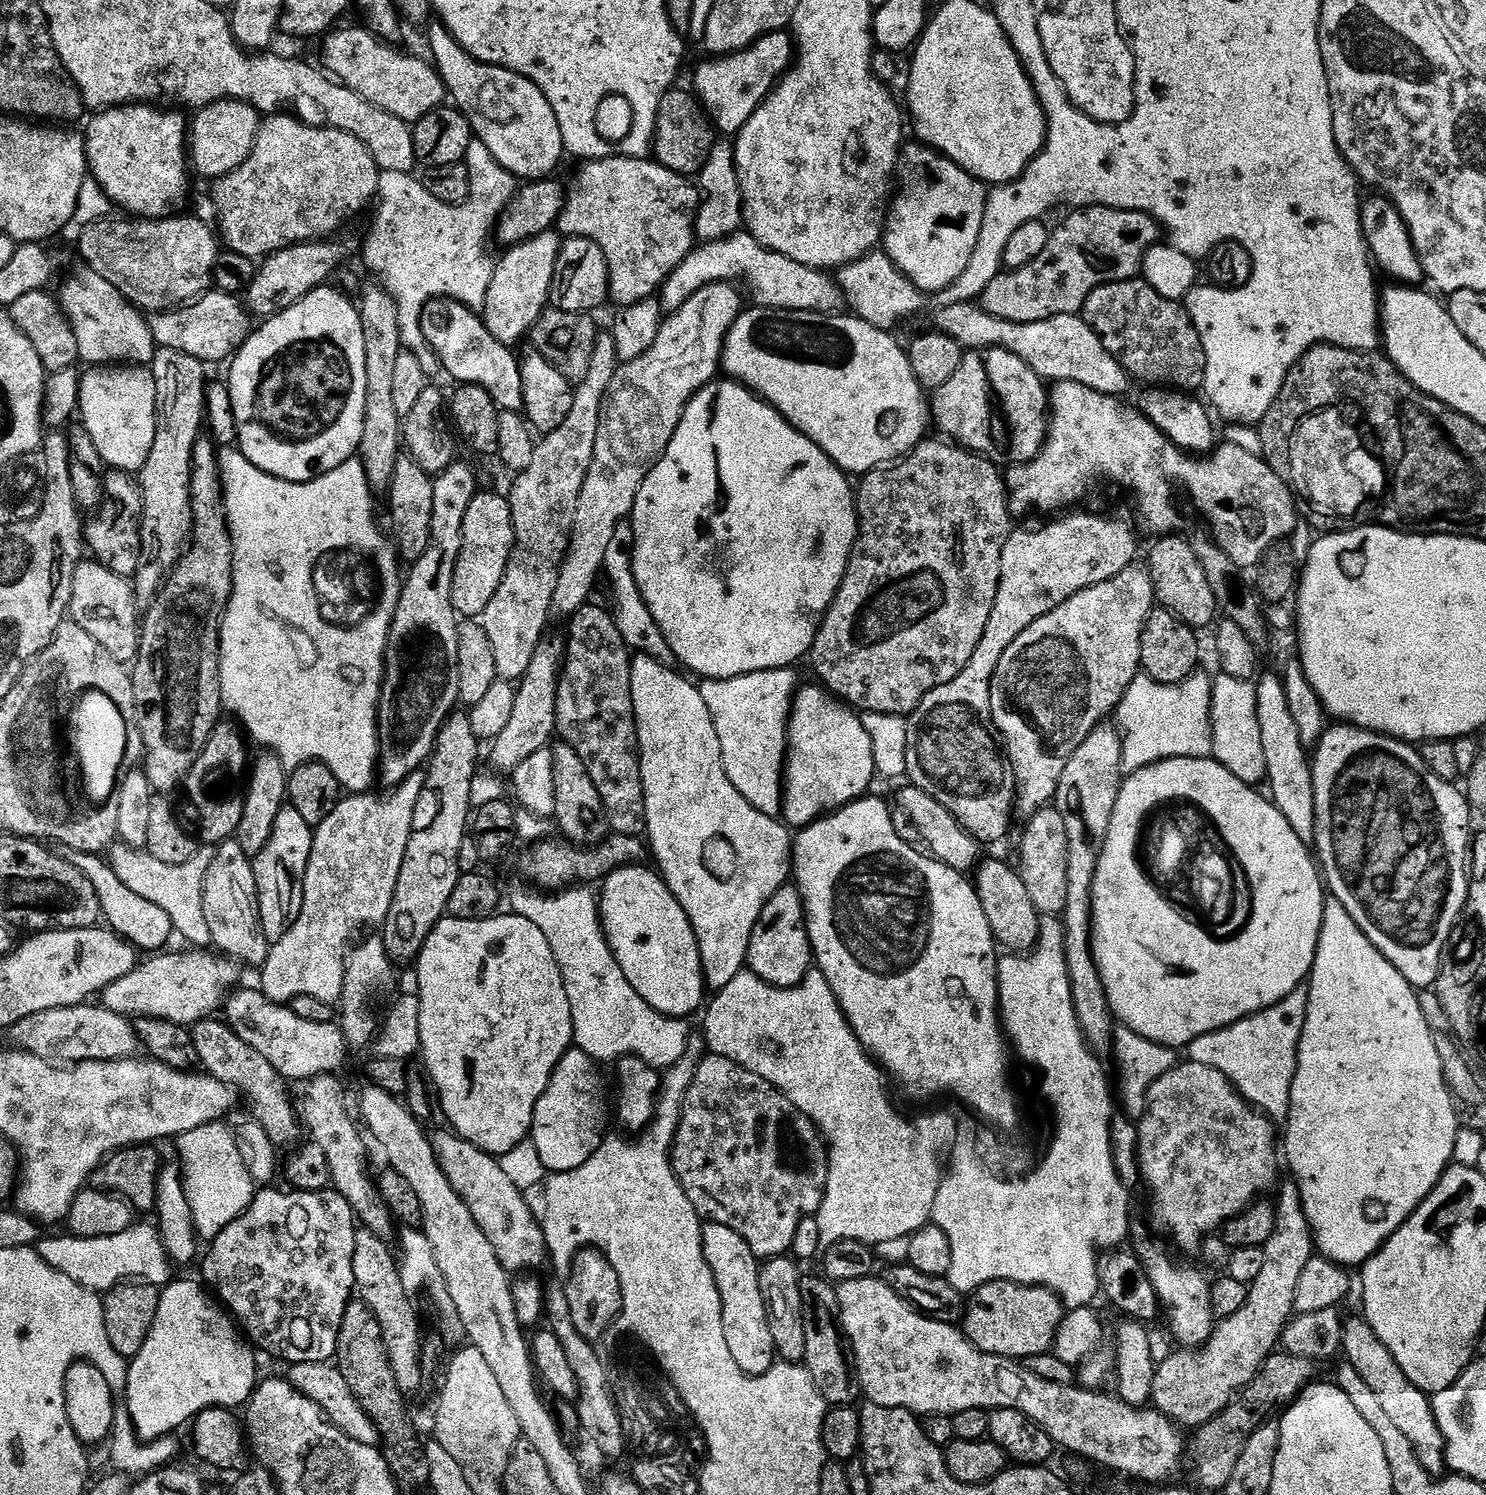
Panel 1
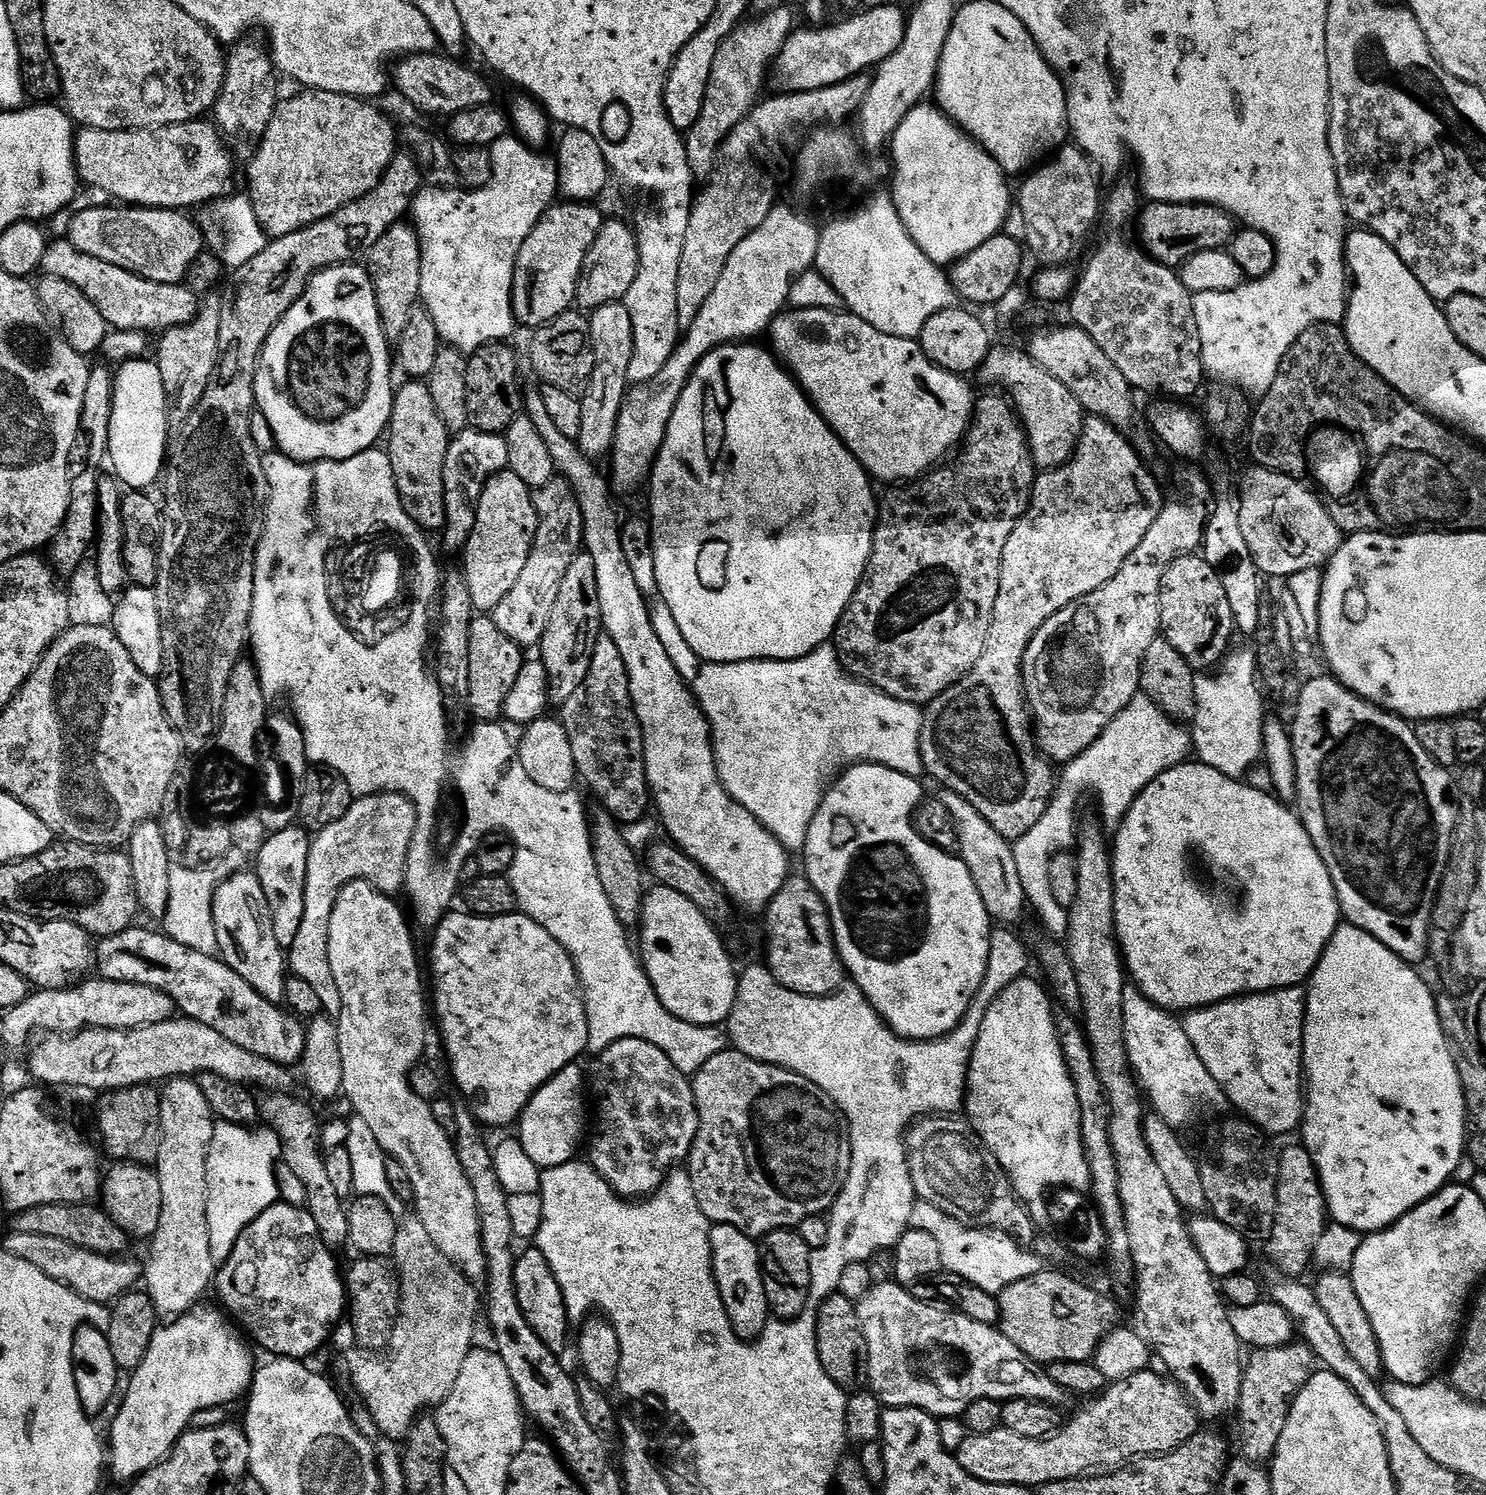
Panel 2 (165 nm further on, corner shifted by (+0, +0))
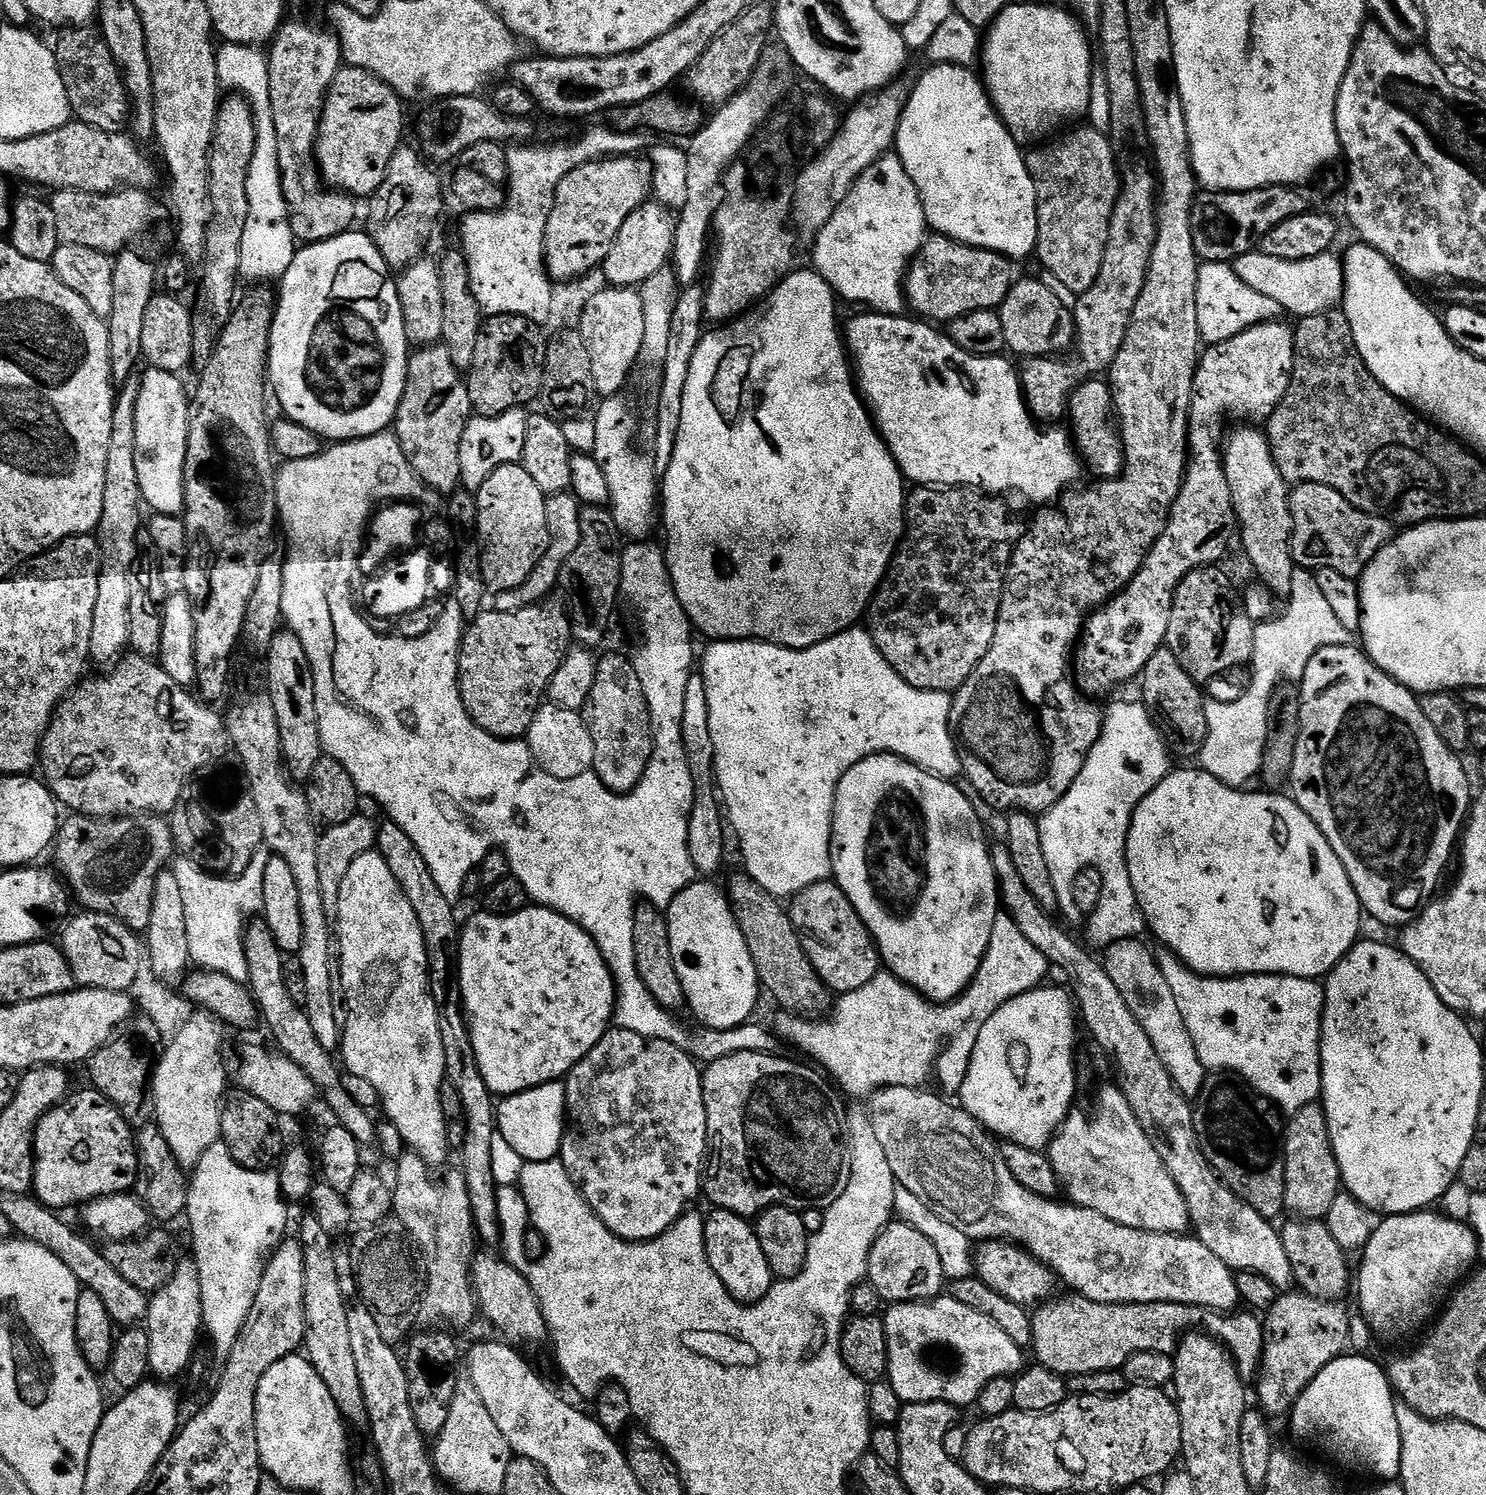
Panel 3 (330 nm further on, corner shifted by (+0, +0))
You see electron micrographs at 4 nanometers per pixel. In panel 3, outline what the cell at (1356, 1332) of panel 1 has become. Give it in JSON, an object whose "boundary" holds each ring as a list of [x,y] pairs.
{"boundary":[[[1289,1219],[1285,1228],[1279,1229],[1282,1246],[1286,1248],[1286,1258],[1290,1258],[1290,1266],[1294,1270],[1294,1281],[1299,1291],[1306,1296],[1319,1300],[1339,1301],[1340,1296],[1348,1292],[1348,1260],[1349,1257],[1334,1242],[1334,1234],[1330,1234],[1324,1220]]]}

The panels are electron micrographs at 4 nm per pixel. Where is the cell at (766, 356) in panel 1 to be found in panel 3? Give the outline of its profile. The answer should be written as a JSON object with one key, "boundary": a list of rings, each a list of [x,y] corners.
{"boundary":[[[871,310],[863,314],[865,316],[856,316],[846,324],[846,347],[849,357],[854,361],[854,379],[884,445],[890,450],[894,462],[900,467],[900,473],[909,485],[927,486],[933,490],[975,490],[992,498],[1003,497],[1003,492],[1021,492],[1030,503],[1040,504],[1036,506],[1048,506],[1059,501],[1066,490],[1075,485],[1072,483],[1079,478],[1080,470],[1082,472],[1082,460],[1074,447],[1073,437],[1067,431],[1064,433],[1060,426],[1045,427],[1048,429],[1043,432],[1040,429],[1043,427],[1032,419],[1032,413],[1028,411],[1028,404],[1024,401],[1024,391],[1020,388],[1020,373],[1015,363],[1012,365],[1010,361],[1004,360],[1003,355],[971,356],[969,352],[959,348],[951,336],[937,330],[931,323],[921,322],[916,318],[907,320],[907,315],[904,314],[886,316]]]}

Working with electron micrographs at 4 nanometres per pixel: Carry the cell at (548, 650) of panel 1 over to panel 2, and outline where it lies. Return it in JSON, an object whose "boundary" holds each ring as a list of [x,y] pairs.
{"boundary":[[[581,551],[579,556],[566,566],[566,578],[558,586],[558,598],[546,634],[538,645],[538,659],[546,666],[548,675],[548,698],[553,705],[563,706],[586,682],[586,670],[590,670],[590,658],[594,654],[594,642],[601,636],[600,611],[598,610],[598,577],[594,575],[594,558]]]}

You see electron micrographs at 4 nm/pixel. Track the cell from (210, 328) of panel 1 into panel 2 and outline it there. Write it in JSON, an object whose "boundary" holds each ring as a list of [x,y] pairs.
{"boundary":[[[56,238],[49,243],[40,267],[44,276],[66,278],[66,282],[74,282],[74,286],[78,286],[98,306],[98,310],[106,318],[109,329],[112,330],[163,334],[170,328],[177,328],[191,322],[202,307],[201,301],[196,301],[199,300],[197,293],[191,292],[187,283],[163,284],[162,282],[150,282],[130,270],[122,270],[122,266],[114,266],[110,262],[106,262],[102,258],[94,258],[90,254],[82,254],[82,250],[74,247],[71,240],[67,238]]]}

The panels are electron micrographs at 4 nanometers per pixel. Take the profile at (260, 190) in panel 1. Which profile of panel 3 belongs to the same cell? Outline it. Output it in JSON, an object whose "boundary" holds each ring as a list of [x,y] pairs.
{"boundary":[[[341,67],[340,72],[336,75],[336,80],[330,86],[328,97],[324,103],[324,113],[320,119],[320,137],[316,139],[316,167],[319,168],[321,177],[327,187],[333,190],[339,190],[353,198],[371,198],[375,192],[384,185],[390,170],[390,162],[394,158],[394,154],[402,147],[400,140],[404,136],[404,104],[405,101],[400,97],[394,89],[386,82],[382,82],[374,74],[370,74],[361,68]]]}

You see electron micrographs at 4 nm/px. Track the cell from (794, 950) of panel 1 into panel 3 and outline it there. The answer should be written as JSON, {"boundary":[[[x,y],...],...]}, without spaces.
{"boundary":[[[831,879],[806,886],[806,890],[791,897],[787,909],[802,950],[806,952],[810,966],[827,986],[829,993],[843,994],[858,990],[882,971],[880,951],[876,949],[876,943],[850,906],[844,891]]]}

